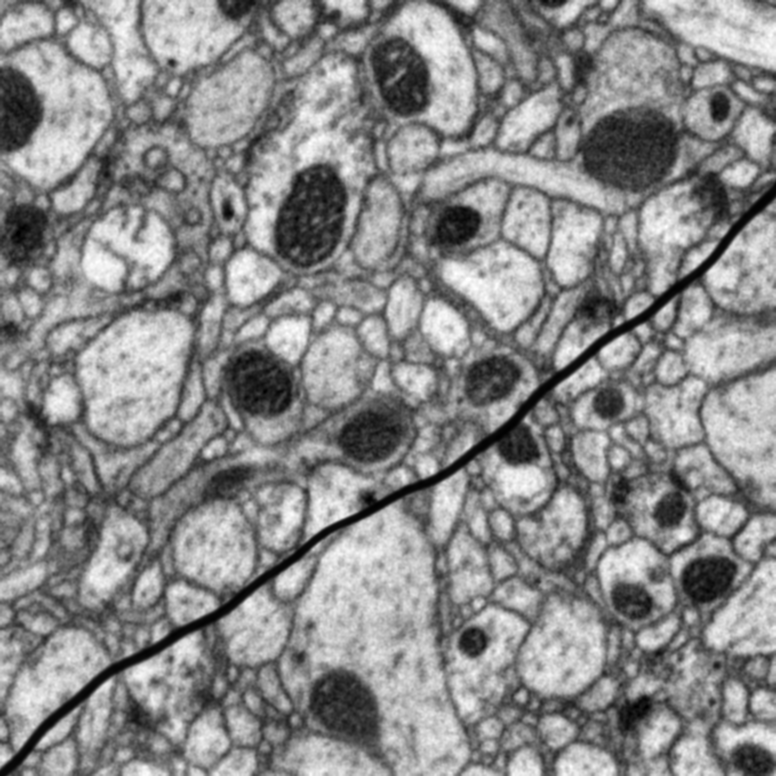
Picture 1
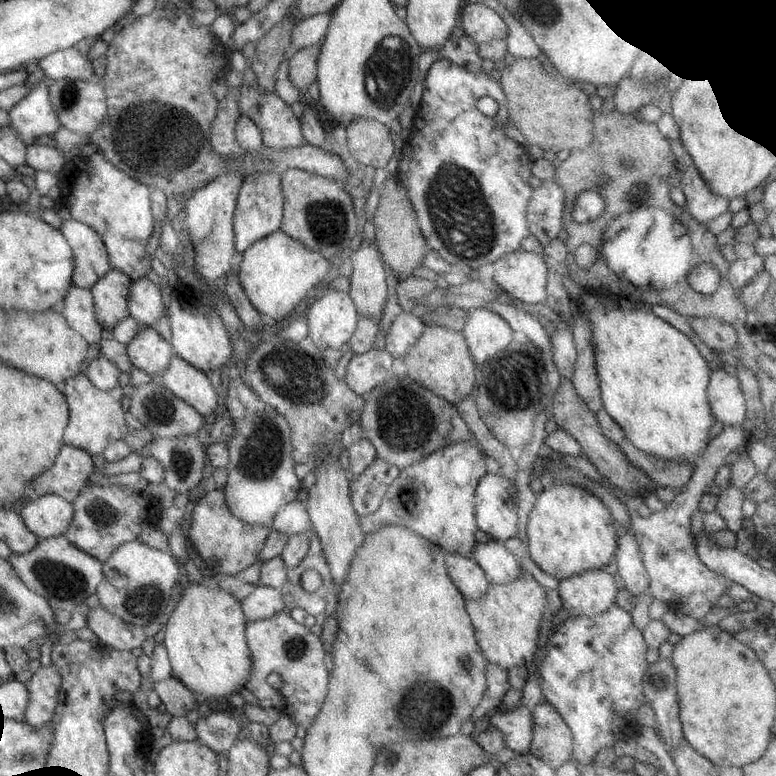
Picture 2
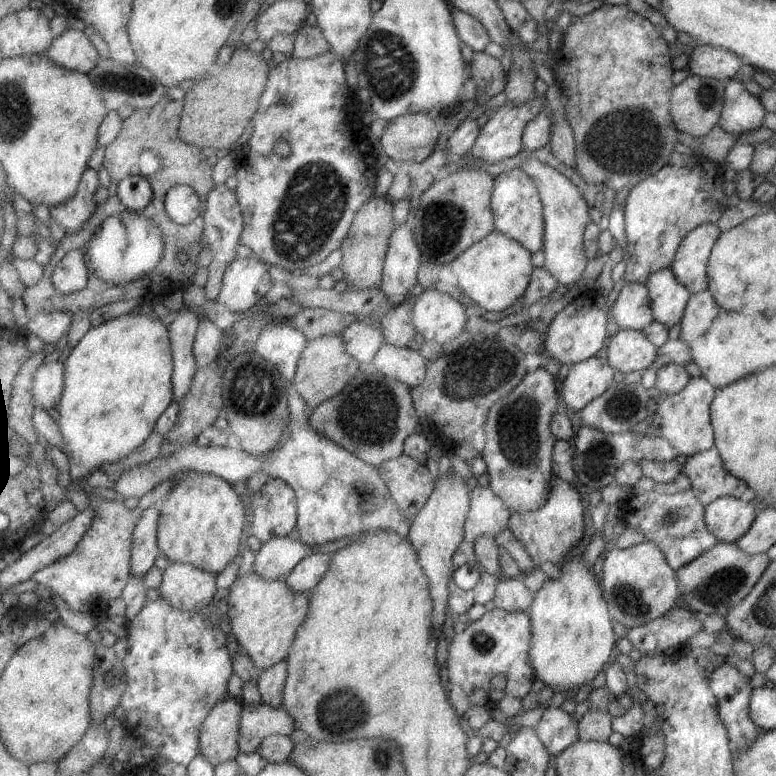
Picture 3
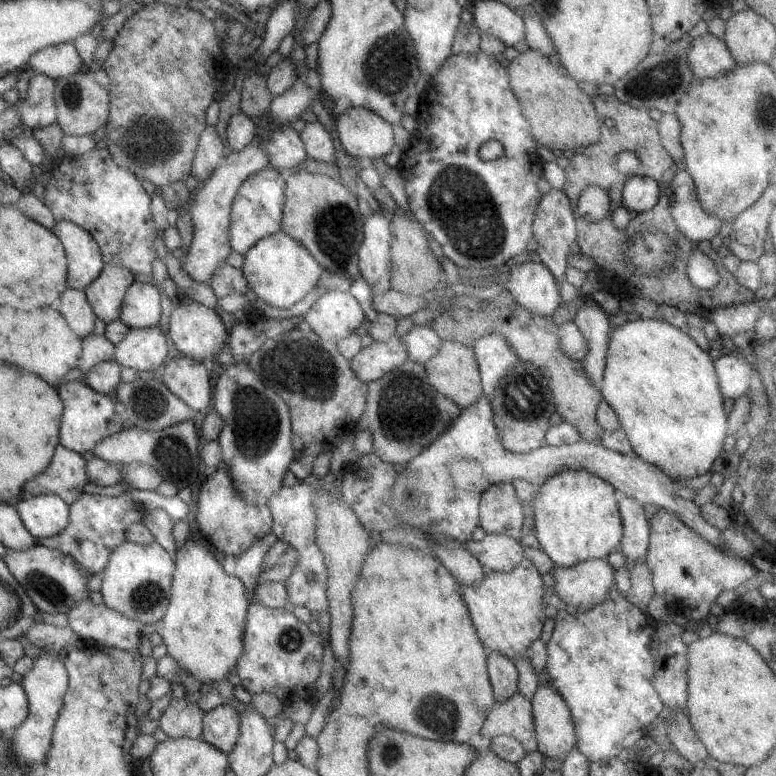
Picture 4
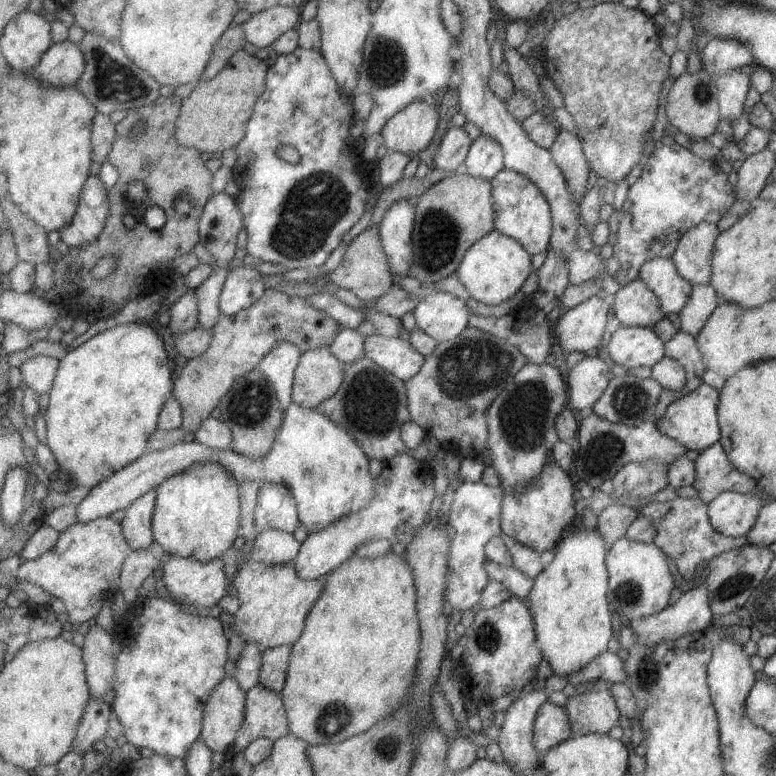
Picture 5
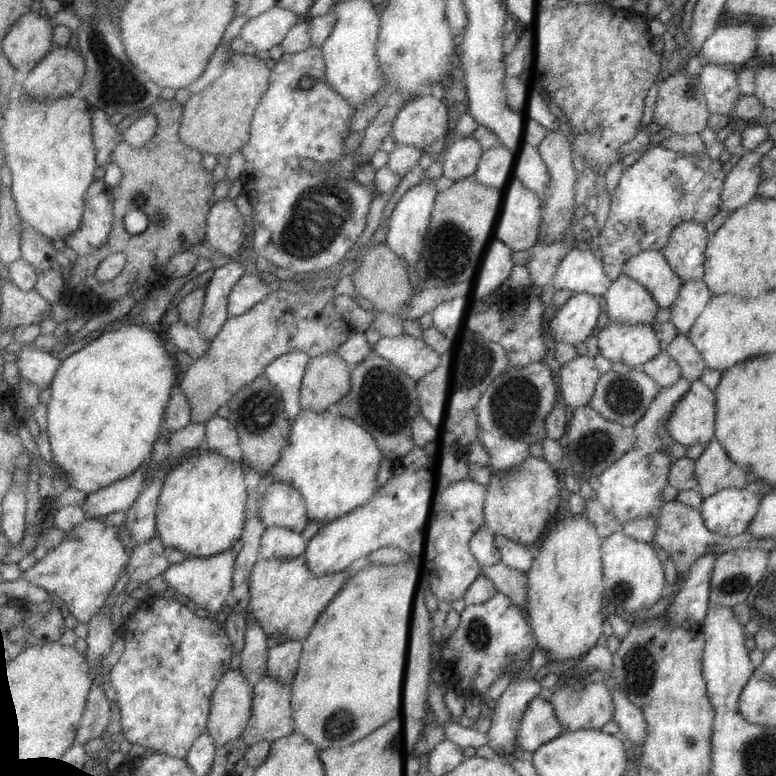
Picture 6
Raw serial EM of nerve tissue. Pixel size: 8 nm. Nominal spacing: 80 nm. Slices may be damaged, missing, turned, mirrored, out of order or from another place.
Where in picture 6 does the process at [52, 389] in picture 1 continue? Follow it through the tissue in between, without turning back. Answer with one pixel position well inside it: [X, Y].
[36, 364]

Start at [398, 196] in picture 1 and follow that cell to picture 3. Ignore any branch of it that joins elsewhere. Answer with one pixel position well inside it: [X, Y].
[365, 251]

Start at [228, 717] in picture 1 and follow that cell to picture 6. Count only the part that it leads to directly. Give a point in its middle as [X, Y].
[273, 715]

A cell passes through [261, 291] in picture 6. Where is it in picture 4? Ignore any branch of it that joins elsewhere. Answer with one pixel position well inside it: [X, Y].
[532, 288]

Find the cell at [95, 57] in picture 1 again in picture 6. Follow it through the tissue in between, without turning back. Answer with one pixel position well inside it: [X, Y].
[61, 73]

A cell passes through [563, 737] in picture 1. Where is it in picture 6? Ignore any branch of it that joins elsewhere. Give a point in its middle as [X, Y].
[539, 726]

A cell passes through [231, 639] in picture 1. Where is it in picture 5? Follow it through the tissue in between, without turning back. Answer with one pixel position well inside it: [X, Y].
[275, 602]

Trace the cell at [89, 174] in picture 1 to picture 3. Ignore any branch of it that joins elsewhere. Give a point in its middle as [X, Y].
[72, 216]

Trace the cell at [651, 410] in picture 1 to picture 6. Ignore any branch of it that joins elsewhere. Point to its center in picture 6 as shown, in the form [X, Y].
[691, 423]

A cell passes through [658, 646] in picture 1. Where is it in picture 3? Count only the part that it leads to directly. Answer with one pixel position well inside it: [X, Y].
[678, 624]

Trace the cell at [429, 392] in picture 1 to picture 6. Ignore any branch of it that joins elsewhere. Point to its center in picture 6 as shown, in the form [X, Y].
[416, 357]

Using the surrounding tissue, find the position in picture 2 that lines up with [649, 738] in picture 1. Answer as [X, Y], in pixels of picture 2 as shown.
[125, 736]

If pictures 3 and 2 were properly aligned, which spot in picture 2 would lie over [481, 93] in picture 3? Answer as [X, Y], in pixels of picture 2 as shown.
[305, 91]

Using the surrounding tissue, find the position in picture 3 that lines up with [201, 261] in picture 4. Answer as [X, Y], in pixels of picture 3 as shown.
[574, 261]

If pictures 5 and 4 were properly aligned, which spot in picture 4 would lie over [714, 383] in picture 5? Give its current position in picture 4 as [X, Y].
[61, 383]

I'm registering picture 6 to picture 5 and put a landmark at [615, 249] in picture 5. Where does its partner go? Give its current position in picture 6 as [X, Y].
[603, 247]

